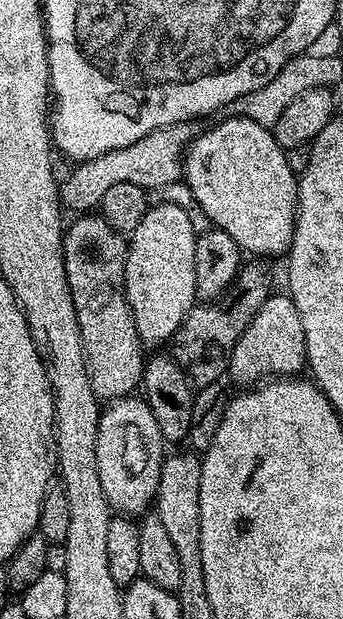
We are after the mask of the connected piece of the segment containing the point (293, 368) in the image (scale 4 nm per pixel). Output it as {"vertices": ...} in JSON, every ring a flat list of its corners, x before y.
{"vertices":[[271,294,256,310,256,318,248,322,244,334,240,334,240,342,232,350,230,359,229,379,234,379,238,386,254,386,259,382,269,381,271,378,294,378,299,375,298,371,306,368,306,347,304,346,304,325,300,323,300,310,291,302,289,295]]}

